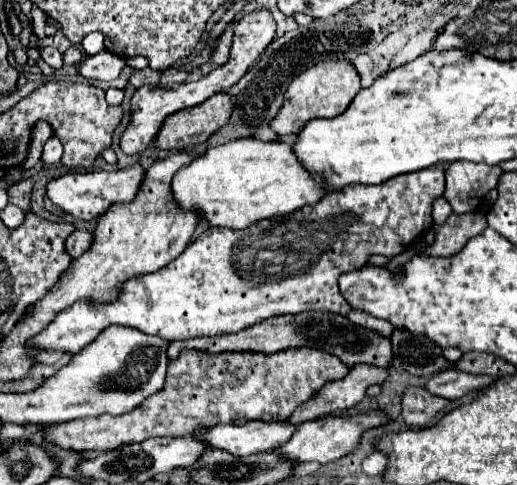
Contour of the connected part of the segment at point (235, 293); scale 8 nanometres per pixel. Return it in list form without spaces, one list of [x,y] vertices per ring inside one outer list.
[[[431,166],[429,170],[417,170],[413,174],[401,174],[397,178],[391,178],[389,182],[383,182],[381,186],[361,186],[361,184],[353,184],[353,186],[345,186],[345,190],[341,190],[341,194],[327,194],[321,202],[317,202],[315,206],[307,206],[297,210],[295,214],[287,214],[281,218],[271,218],[271,220],[261,220],[255,222],[253,226],[245,228],[245,230],[229,230],[229,228],[209,228],[205,234],[201,234],[195,242],[191,242],[185,252],[173,260],[169,266],[153,272],[153,274],[141,274],[141,278],[129,278],[129,282],[125,282],[125,286],[121,286],[121,294],[113,300],[113,302],[103,302],[99,306],[95,306],[95,302],[75,302],[73,306],[69,306],[69,310],[63,310],[57,314],[57,318],[37,336],[33,336],[27,346],[29,348],[37,348],[37,350],[51,350],[51,352],[69,352],[71,356],[79,354],[89,342],[93,342],[93,338],[97,338],[101,334],[103,328],[111,326],[111,324],[121,324],[121,326],[131,326],[137,328],[145,334],[153,334],[159,336],[167,342],[175,342],[175,340],[189,340],[189,338],[199,338],[199,336],[221,336],[221,334],[233,334],[239,330],[245,330],[257,322],[275,318],[279,314],[299,314],[299,312],[335,312],[335,314],[347,314],[351,310],[351,306],[345,302],[345,298],[339,292],[339,276],[345,272],[353,272],[357,268],[361,268],[367,258],[379,254],[385,258],[393,258],[397,254],[401,254],[403,250],[407,250],[421,234],[425,234],[431,226],[433,226],[433,218],[431,218],[431,204],[435,198],[443,196],[445,190],[445,176],[443,176],[443,166]]]

